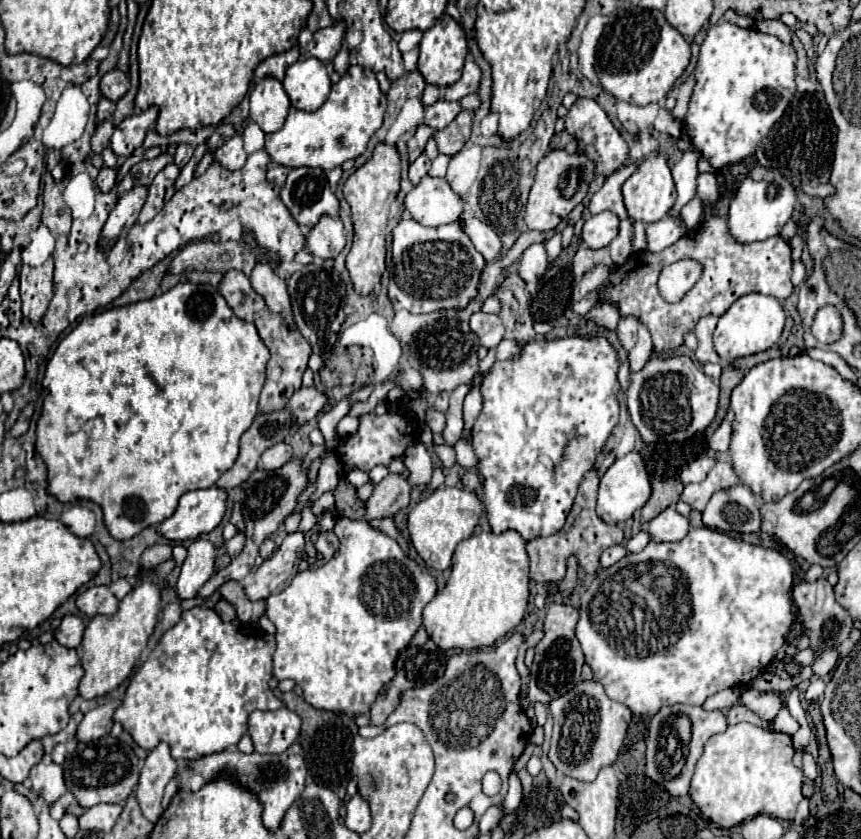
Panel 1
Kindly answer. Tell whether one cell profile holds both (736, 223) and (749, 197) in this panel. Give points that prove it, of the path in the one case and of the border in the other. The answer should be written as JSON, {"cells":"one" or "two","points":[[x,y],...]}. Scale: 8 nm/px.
{"cells":"one","points":[[745,208]]}

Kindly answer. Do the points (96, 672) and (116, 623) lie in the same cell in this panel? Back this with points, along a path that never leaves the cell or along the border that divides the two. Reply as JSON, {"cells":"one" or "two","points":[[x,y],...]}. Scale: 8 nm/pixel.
{"cells":"one","points":[[102,648]]}

